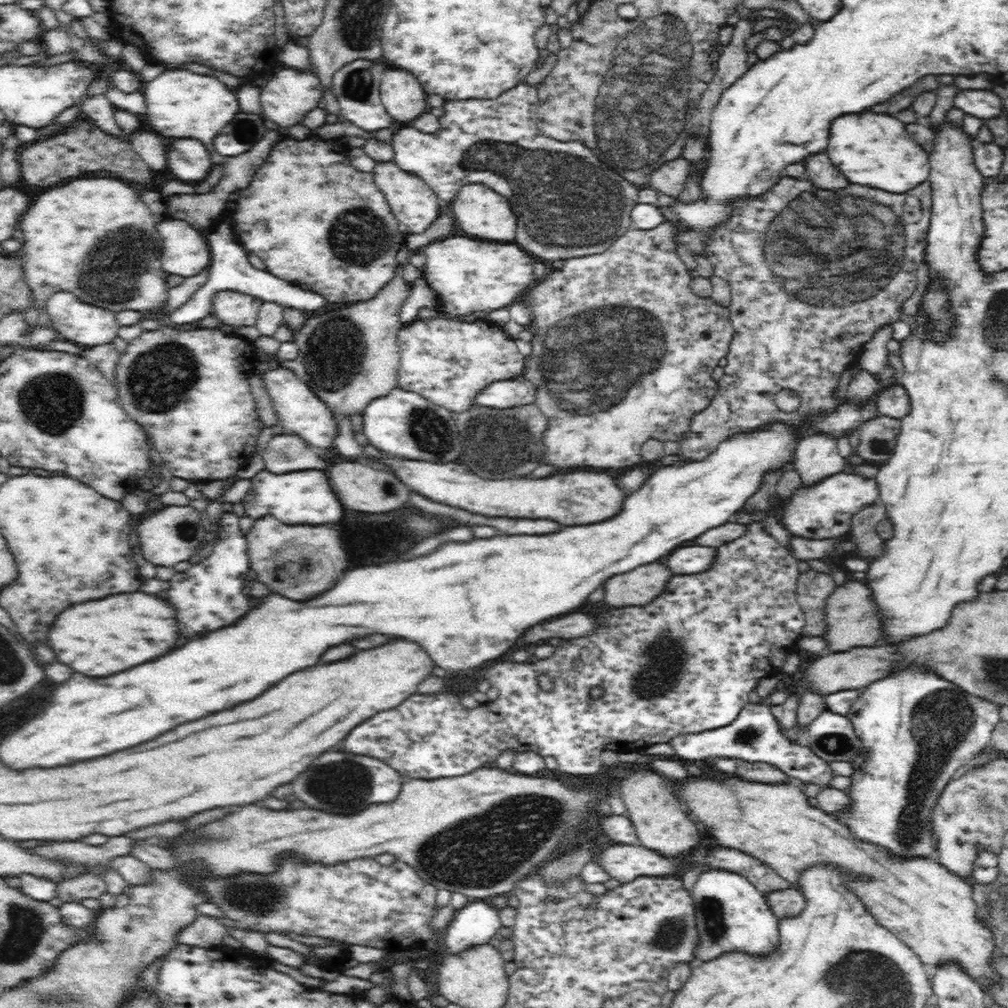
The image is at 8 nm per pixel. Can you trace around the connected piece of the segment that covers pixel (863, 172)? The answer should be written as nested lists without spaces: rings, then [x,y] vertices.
[[[860,112],[836,118],[830,128],[826,154],[852,184],[872,186],[894,194],[908,192],[929,178],[929,154],[908,138],[900,120],[888,114]]]

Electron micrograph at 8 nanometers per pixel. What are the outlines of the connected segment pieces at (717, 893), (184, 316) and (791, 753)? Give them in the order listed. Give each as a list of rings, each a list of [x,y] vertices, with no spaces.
[[[709,870],[701,874],[692,888],[695,917],[702,932],[698,960],[709,961],[728,951],[747,951],[753,955],[772,951],[779,938],[779,918],[772,912],[765,895],[735,871]]]
[[[219,220],[208,232],[207,242],[211,253],[211,264],[209,266],[209,276],[205,284],[198,287],[186,304],[182,304],[178,310],[169,314],[168,319],[178,324],[190,324],[214,314],[215,305],[214,298],[222,292],[242,293],[246,296],[259,298],[261,301],[275,302],[280,306],[289,309],[306,310],[306,312],[322,312],[326,308],[326,298],[316,294],[316,292],[308,292],[308,290],[300,290],[298,286],[290,286],[288,282],[278,280],[276,276],[270,274],[266,270],[256,269],[250,261],[248,261],[248,253],[244,246],[238,242],[237,235],[233,232],[232,222],[229,220]]]
[[[764,702],[748,703],[728,726],[716,730],[701,731],[698,734],[680,734],[670,739],[674,752],[688,760],[712,760],[712,758],[737,758],[746,762],[766,762],[786,772],[797,783],[814,783],[830,786],[830,780],[836,775],[828,763],[818,758],[802,742],[784,737],[780,723],[771,713],[770,705]]]

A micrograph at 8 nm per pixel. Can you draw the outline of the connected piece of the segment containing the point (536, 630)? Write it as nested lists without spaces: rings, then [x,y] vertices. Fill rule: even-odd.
[[[569,613],[554,619],[553,622],[532,626],[522,635],[528,644],[543,643],[546,639],[562,638],[565,640],[583,637],[594,630],[594,618],[581,613]]]

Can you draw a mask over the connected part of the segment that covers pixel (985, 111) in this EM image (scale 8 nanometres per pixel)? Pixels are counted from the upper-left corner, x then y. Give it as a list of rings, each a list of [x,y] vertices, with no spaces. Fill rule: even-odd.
[[[960,89],[954,104],[966,114],[984,121],[1003,114],[1003,100],[991,90]]]

